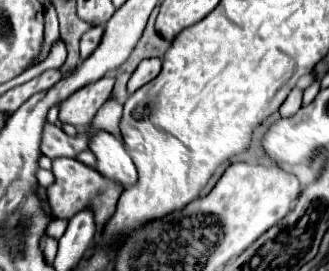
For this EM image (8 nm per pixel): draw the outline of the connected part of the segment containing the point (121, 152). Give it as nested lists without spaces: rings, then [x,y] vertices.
[[[92,130],[88,148],[94,152],[96,170],[102,176],[112,178],[122,186],[132,186],[138,180],[132,158],[128,156],[122,140],[114,134],[106,134],[104,130]]]

